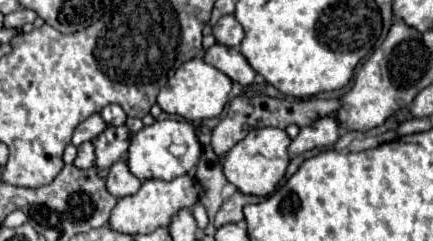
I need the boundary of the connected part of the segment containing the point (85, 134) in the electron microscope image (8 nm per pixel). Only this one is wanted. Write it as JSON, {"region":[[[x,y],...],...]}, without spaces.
{"region":[[[92,114],[90,118],[86,118],[84,122],[78,124],[78,128],[74,130],[74,136],[72,136],[72,144],[80,146],[86,140],[94,140],[104,130],[106,130],[106,122],[102,120],[102,116],[100,114]]]}

